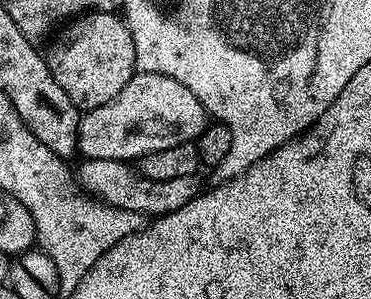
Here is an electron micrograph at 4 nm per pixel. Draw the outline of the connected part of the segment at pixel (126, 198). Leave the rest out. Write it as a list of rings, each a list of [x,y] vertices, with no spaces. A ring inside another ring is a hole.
[[[85,159],[81,168],[76,168],[75,179],[80,190],[86,195],[92,195],[101,202],[118,207],[131,209],[131,213],[139,213],[146,217],[156,217],[175,213],[183,209],[193,198],[201,194],[203,184],[197,175],[184,175],[170,179],[148,179],[142,175],[136,166],[126,160],[103,161],[102,159]]]

